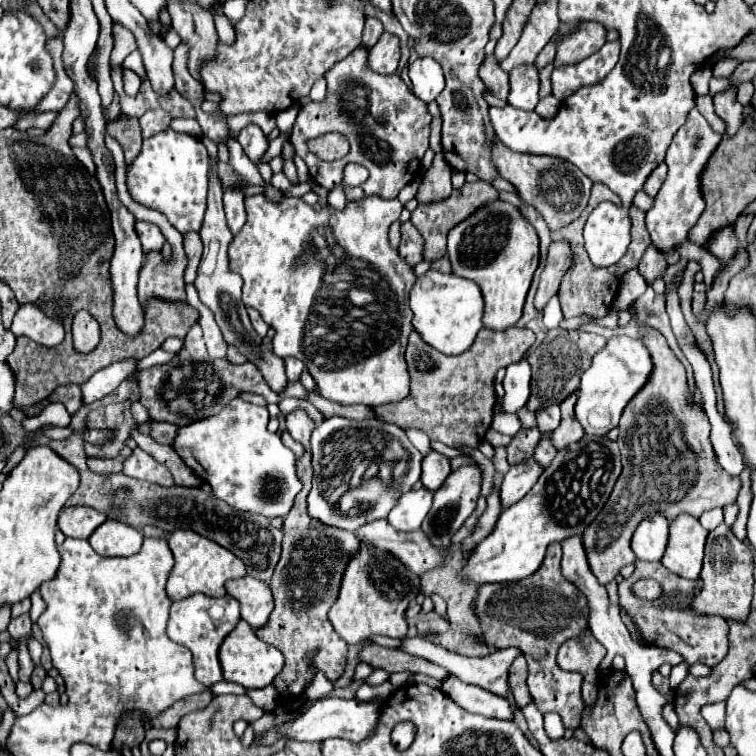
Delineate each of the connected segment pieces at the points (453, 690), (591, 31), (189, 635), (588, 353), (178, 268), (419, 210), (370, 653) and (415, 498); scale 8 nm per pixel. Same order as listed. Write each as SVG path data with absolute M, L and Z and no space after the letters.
M449 676L441 690L463 710L473 712L473 714L481 714L487 718L501 718L501 720L513 720L513 710L509 706L509 702L503 696L497 696L493 692L487 692L483 688L477 686L469 686L465 682L461 682L455 676Z
M599 22L581 24L573 36L561 38L553 66L559 68L559 66L577 64L585 60L587 56L595 54L605 44L605 36L607 32Z
M197 593L189 596L189 600L173 602L171 614L169 614L169 626L167 634L173 642L179 642L187 646L193 652L193 662L195 662L195 676L203 684L211 686L221 680L221 666L219 666L219 646L223 638L237 626L241 620L239 616L239 602L229 595L220 598L213 598Z
M563 328L549 330L541 346L527 356L527 362L531 364L531 378L533 378L531 396L527 400L529 412L535 414L541 408L547 408L551 404L561 404L569 394L577 392L581 374L591 366L591 358L605 346L605 342L607 342L605 338L581 330L575 332Z
M105 137L105 144L110 151L115 164L116 190L120 202L135 216L138 221L146 221L156 224L162 231L165 239L169 239L169 244L173 248L173 262L163 264L161 252L149 252L145 258L145 264L139 272L139 302L145 306L149 300L169 300L169 302L187 302L185 298L185 282L183 282L183 272L187 266L187 256L183 254L183 236L170 224L167 217L156 210L137 204L127 190L126 185L126 166L123 149L120 144L112 137Z
M477 180L473 183L466 182L461 190L453 190L451 196L445 198L445 200L431 202L431 204L419 204L411 214L411 222L425 238L425 260L439 260L441 256L445 256L445 252L447 252L447 232L455 224L465 220L471 212L475 212L479 206L483 206L485 202L491 202L495 198L497 198L497 190L491 186L491 182Z
M363 644L361 652L359 652L359 662L365 662L373 668L381 668L389 674L395 672L413 672L413 674L425 674L437 680L445 680L449 676L449 672L429 660L417 658L417 656L409 656L405 652L401 652L399 648L381 648L375 644Z
M427 488L407 492L405 496L401 496L397 506L389 512L387 520L393 528L403 530L403 532L419 530L421 522L431 510L431 502L433 502L433 492Z

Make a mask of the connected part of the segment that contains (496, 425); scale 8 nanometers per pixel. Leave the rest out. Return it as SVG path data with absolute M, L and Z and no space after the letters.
M516 413L495 414L491 422L491 428L511 437L513 437L521 427L522 424Z

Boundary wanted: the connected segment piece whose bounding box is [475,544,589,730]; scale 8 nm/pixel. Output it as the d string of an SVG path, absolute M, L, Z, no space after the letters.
M551 544L541 572L529 576L529 580L483 584L475 600L475 612L489 644L497 648L517 646L525 654L529 664L527 686L539 712L555 712L561 716L565 728L575 730L581 724L583 676L579 672L561 670L555 664L555 652L565 640L577 638L589 628L589 606L583 592L563 578L559 562L561 544Z

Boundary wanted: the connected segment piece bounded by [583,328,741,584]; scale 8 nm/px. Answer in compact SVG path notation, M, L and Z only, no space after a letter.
M647 328L643 340L653 356L655 370L649 384L627 404L621 416L617 444L621 448L623 472L613 488L613 496L609 496L609 504L583 532L589 568L601 584L611 582L623 566L635 562L631 536L639 520L657 512L667 520L683 512L699 518L705 510L735 504L741 490L741 478L727 474L717 462L709 440L711 426L703 408L689 408L689 400L685 400L689 386L683 364L659 332Z

